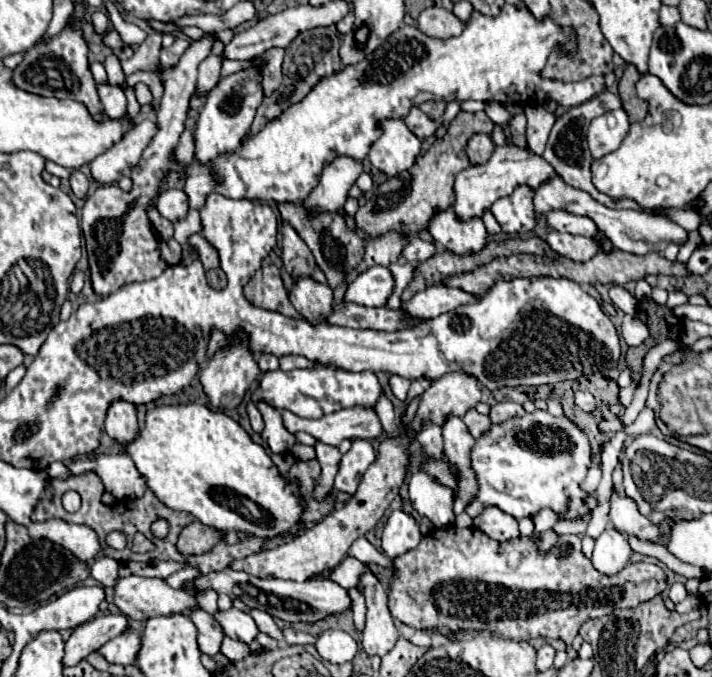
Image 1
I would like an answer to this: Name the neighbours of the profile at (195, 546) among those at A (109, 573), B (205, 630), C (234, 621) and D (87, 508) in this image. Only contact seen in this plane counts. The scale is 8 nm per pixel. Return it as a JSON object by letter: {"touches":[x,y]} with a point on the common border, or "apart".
{"A":"apart","B":"apart","C":"apart","D":{"touches":[191,553]}}

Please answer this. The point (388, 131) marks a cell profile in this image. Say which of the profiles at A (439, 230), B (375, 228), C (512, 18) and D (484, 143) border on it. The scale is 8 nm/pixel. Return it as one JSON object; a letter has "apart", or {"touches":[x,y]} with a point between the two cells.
{"A":"apart","B":{"touches":[406,169]},"C":{"touches":[380,131]},"D":"apart"}

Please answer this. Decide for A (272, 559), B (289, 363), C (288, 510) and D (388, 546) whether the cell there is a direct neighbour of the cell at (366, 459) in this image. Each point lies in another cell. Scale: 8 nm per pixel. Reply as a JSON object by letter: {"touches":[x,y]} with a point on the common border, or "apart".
{"A":{"touches":[364,474]},"B":"apart","C":"apart","D":"apart"}

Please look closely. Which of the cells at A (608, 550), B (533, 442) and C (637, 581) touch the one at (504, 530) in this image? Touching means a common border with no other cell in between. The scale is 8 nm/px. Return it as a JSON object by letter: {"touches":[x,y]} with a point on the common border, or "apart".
{"A":"apart","B":{"touches":[497,509]},"C":{"touches":[493,538]}}

